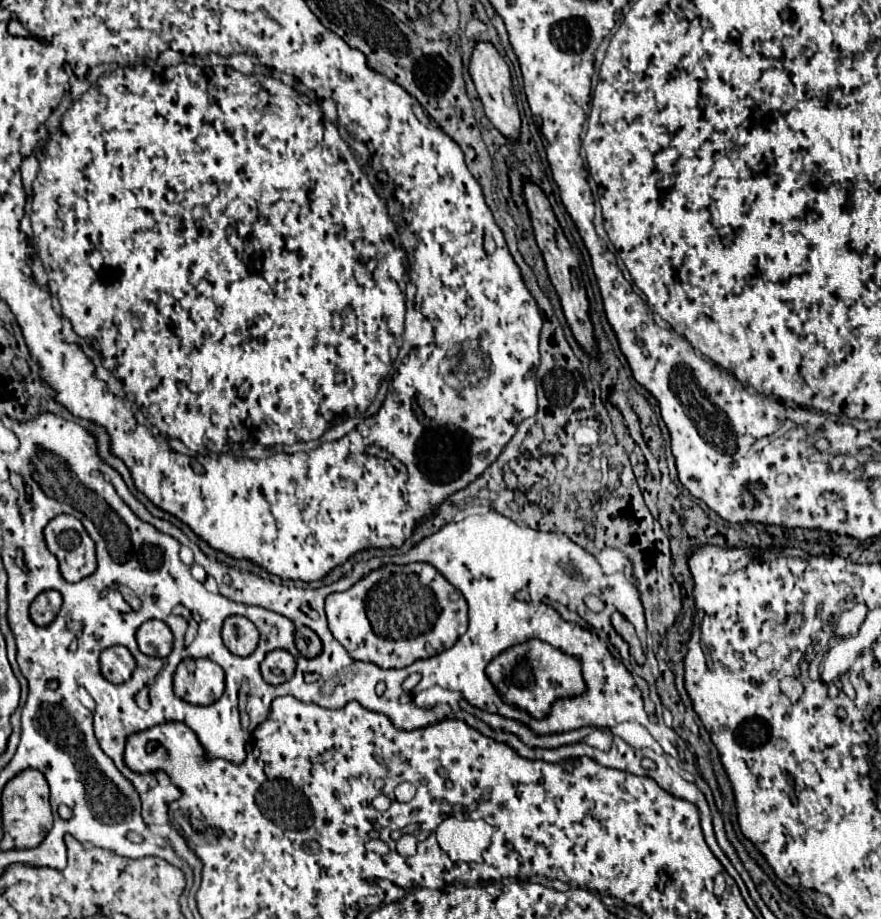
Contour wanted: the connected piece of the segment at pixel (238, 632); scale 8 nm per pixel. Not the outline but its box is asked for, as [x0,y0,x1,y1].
[223,615,259,657]

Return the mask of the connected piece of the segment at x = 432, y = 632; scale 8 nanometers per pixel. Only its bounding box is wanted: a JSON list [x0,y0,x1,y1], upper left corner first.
[325,563,467,669]

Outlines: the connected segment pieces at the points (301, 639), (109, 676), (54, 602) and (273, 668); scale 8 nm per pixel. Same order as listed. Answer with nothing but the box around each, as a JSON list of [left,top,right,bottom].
[[295,627,323,659],[99,645,135,685],[29,591,61,627],[261,651,295,685]]

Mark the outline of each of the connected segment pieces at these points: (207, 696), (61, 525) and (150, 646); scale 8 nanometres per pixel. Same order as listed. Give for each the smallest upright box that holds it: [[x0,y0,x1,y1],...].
[[173,659,225,705],[43,513,97,581],[137,621,173,657]]

